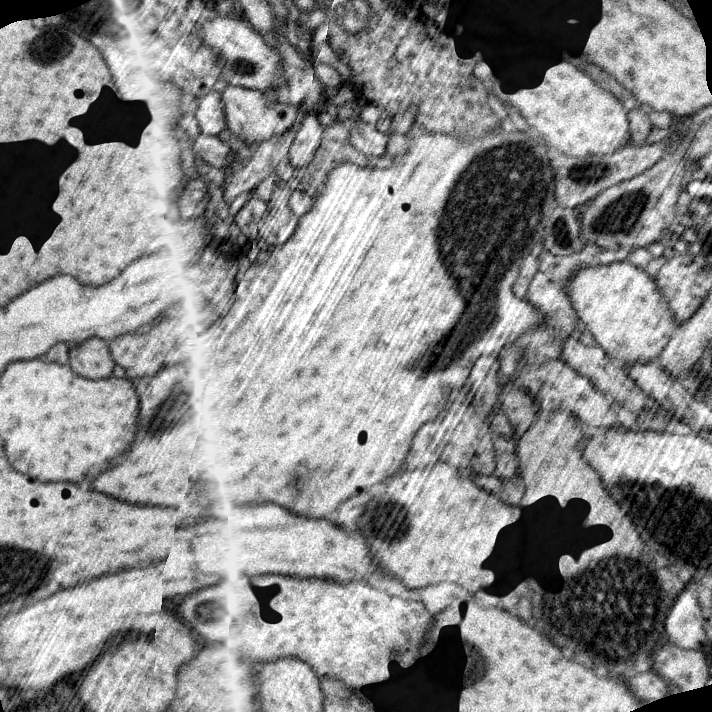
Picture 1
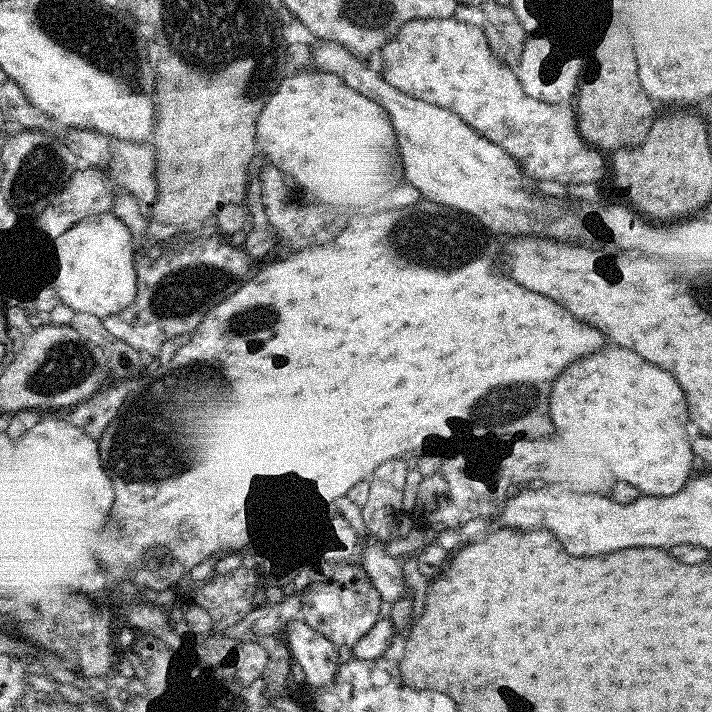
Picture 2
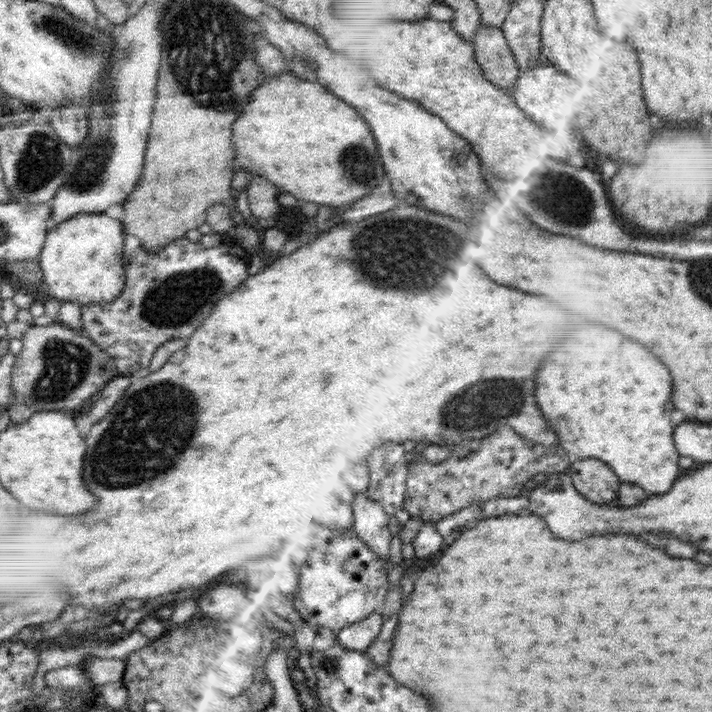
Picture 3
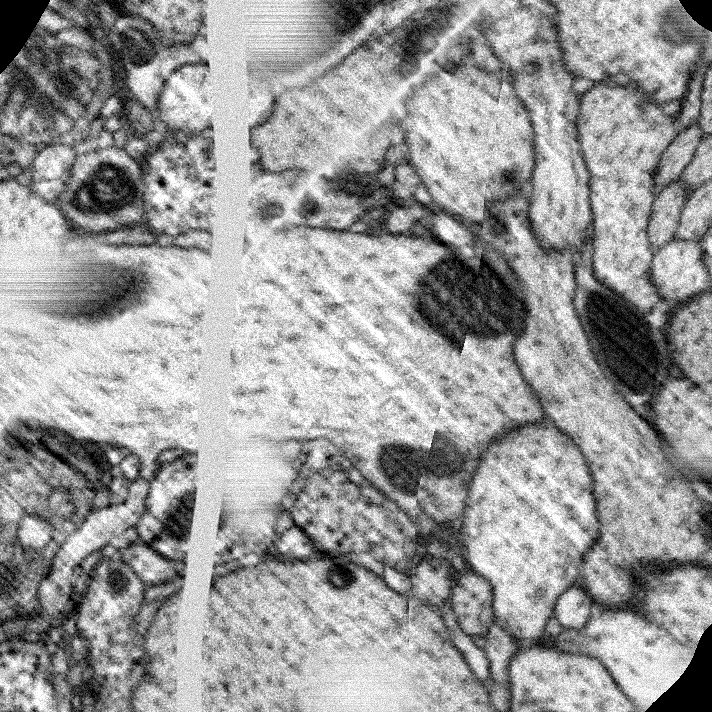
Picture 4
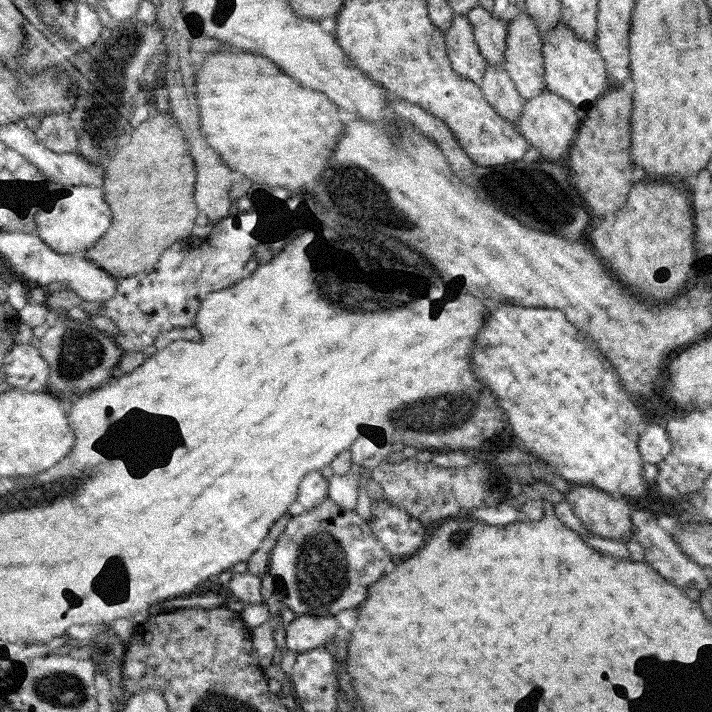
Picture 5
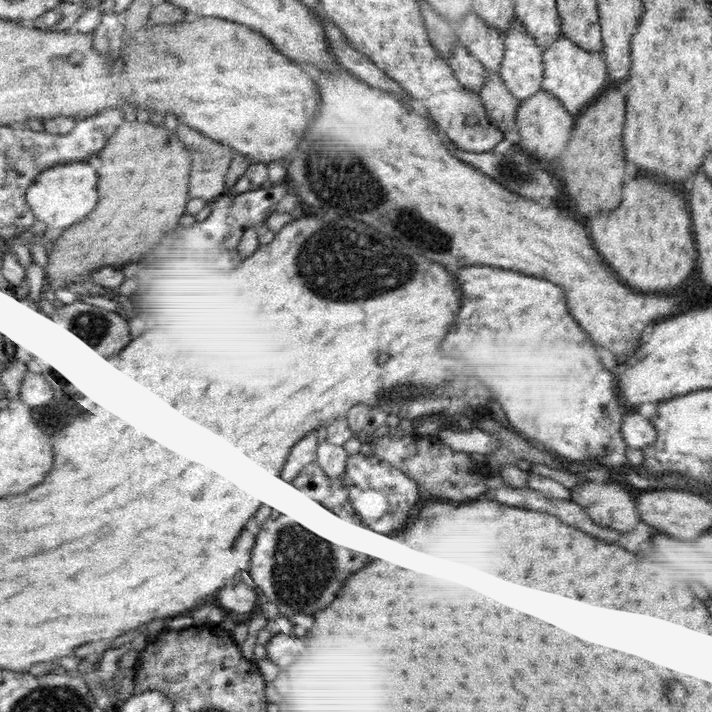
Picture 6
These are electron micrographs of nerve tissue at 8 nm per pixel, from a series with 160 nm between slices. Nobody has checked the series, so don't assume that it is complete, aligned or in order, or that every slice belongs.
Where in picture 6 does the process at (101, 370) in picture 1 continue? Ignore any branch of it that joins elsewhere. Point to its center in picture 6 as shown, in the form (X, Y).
(609, 504)

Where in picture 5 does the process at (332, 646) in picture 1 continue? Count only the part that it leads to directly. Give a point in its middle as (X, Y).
(392, 38)

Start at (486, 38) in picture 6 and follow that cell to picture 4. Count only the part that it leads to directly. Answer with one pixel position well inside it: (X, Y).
(706, 167)

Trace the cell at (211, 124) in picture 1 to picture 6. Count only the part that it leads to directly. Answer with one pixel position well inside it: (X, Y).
(285, 648)

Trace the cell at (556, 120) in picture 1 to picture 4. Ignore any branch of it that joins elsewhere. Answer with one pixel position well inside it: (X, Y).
(11, 231)

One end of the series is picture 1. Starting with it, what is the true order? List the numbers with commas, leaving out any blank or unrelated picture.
1, 2, 3, 4, 5, 6

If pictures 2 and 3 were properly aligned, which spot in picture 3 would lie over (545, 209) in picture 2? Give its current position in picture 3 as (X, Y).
(548, 202)

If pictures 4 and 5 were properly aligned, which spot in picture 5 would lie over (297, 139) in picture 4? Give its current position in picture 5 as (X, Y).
(156, 219)

